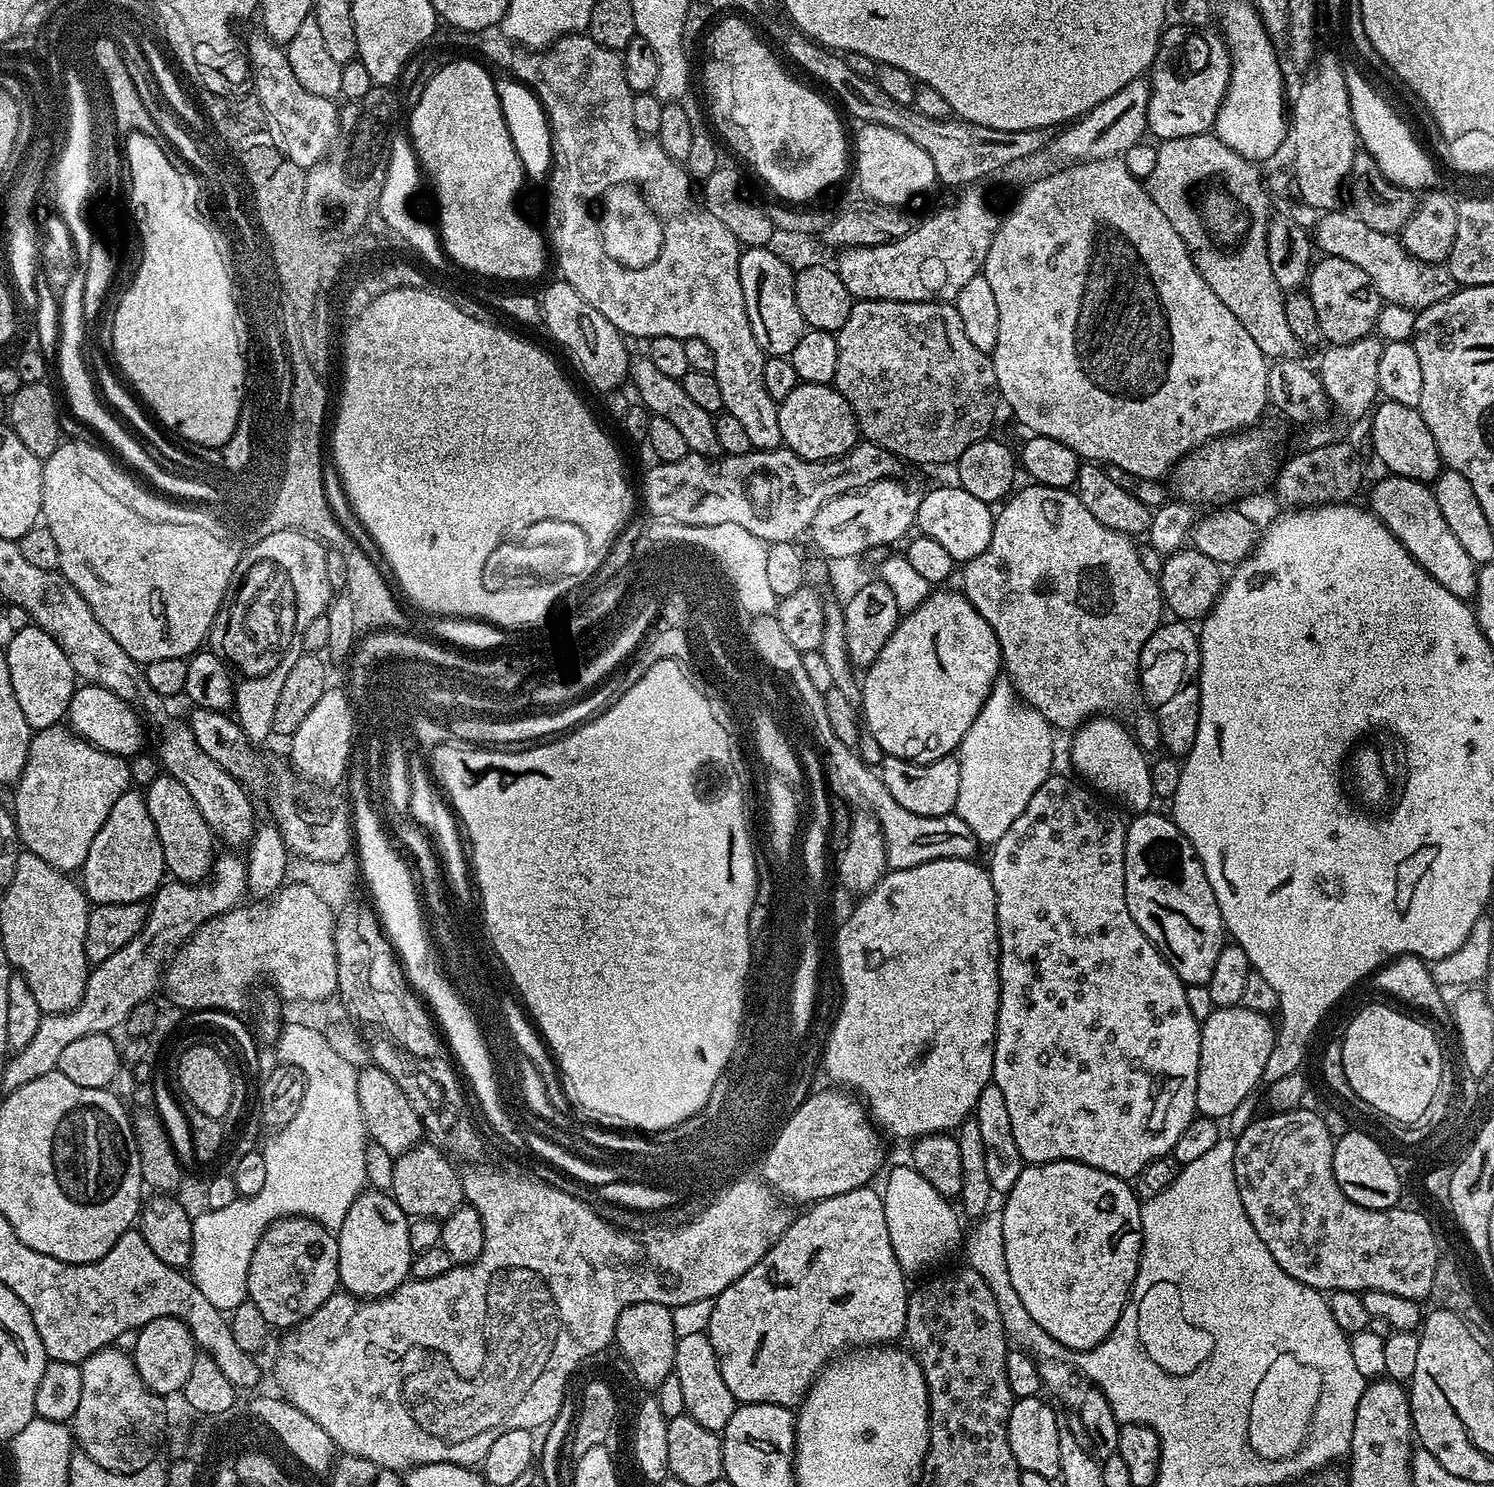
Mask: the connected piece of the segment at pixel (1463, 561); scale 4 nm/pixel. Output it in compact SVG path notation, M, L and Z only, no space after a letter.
M1385 475L1385 480L1380 480L1372 488L1372 493L1366 501L1367 507L1382 521L1406 546L1406 550L1418 562L1438 586L1446 586L1450 594L1465 602L1471 601L1476 594L1476 573L1478 566L1462 550L1458 538L1454 538L1450 526L1446 526L1446 518L1442 518L1442 510L1438 510L1436 493L1423 480L1411 480L1405 476Z

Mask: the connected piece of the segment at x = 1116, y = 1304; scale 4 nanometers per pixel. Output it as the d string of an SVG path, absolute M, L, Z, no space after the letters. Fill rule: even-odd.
M1055 1160L1049 1164L1028 1164L1018 1174L1018 1182L1003 1197L1000 1217L1010 1286L1022 1298L1026 1314L1050 1338L1062 1342L1073 1353L1085 1352L1108 1337L1132 1293L1142 1250L1142 1200L1132 1193L1128 1184L1131 1183L1127 1179L1106 1174L1094 1166Z

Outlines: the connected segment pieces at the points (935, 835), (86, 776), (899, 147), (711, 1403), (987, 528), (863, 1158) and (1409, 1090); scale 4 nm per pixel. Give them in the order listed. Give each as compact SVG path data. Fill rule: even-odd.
M821 723L817 727L816 739L819 747L824 752L825 750L828 751L828 760L826 756L826 784L831 795L841 800L847 800L849 805L859 806L861 809L872 813L872 817L880 824L882 838L886 842L886 858L888 859L889 869L913 868L914 866L922 866L922 862L934 862L935 860L970 860L977 855L975 852L976 848L978 849L978 842L972 837L970 826L966 826L966 822L962 822L960 816L955 814L919 816L918 814L910 814L910 810L902 810L902 806L898 806L898 802L894 802L894 798L890 798L890 794L879 775L869 765L865 764L853 749L848 748L842 742L838 742L838 738L834 738L828 723Z
M64 726L39 729L34 736L32 752L26 754L26 766L14 785L16 797L10 801L19 843L62 873L79 871L86 855L90 854L90 842L94 842L94 834L102 830L102 822L106 822L114 802L118 802L118 798L129 791L131 784L132 769L126 766L125 757L94 746Z
M864 124L861 132L854 136L854 172L860 179L860 188L867 199L874 203L885 204L886 207L904 206L907 200L915 198L919 192L927 190L931 184L937 183L934 162L930 162L930 154L922 150L915 142L910 142L906 134L898 134L898 130L890 130L890 126Z
M707 1332L686 1334L677 1339L672 1370L682 1386L686 1415L694 1418L698 1426L706 1426L706 1430L717 1434L723 1433L726 1422L730 1422L730 1414L734 1414L738 1406L738 1401L734 1394L730 1394L726 1381L722 1379L722 1370L718 1366L714 1346L710 1346Z
M932 488L921 495L915 527L919 535L929 536L938 542L953 562L967 562L990 546L993 519L994 512L990 505L974 498L974 494L965 488Z
M816 1090L808 1095L802 1102L802 1106L794 1110L792 1117L780 1125L779 1132L775 1133L774 1139L766 1148L767 1159L762 1163L764 1183L781 1197L804 1204L800 1206L808 1206L815 1201L834 1198L838 1194L846 1194L855 1188L871 1185L872 1175L879 1170L880 1163L884 1160L884 1144L880 1141L881 1133L872 1123L863 1103L847 1091L832 1091L836 1092Z
M1372 1004L1364 1008L1348 1024L1340 1040L1342 1046L1342 1066L1346 1070L1346 1082L1354 1090L1359 1103L1369 1104L1376 1112L1400 1122L1415 1122L1423 1117L1424 1103L1432 1096L1432 1088L1438 1082L1439 1055L1438 1046L1432 1044L1432 1036L1424 1033L1428 1026L1423 1019L1415 1020L1396 1008L1387 1008L1384 1004Z

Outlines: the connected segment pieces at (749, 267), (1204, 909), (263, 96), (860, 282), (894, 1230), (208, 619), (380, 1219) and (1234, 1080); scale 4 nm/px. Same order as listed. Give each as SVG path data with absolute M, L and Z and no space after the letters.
M767 246L744 248L740 253L740 281L742 298L746 298L746 314L760 349L768 356L791 357L794 346L798 346L806 331L802 310L798 310L794 298L796 272Z
M1149 810L1133 815L1126 824L1124 834L1124 881L1126 882L1126 906L1130 910L1130 914L1134 918L1134 922L1142 930L1142 934L1146 934L1148 941L1154 945L1161 954L1166 958L1166 962L1174 970L1174 974L1178 974L1178 978L1184 981L1185 985L1190 984L1207 984L1210 974L1214 974L1214 962L1218 962L1218 954L1224 949L1226 943L1226 929L1224 927L1224 919L1218 910L1218 898L1214 898L1214 890L1210 890L1210 882L1206 878L1206 870L1202 866L1202 862L1197 858L1196 852L1190 846L1190 842L1182 834L1182 830L1178 830L1178 826L1167 815L1159 816L1156 810Z
M255 30L246 36L246 51L250 65L250 88L258 102L266 109L267 125L271 131L271 139L279 145L278 149L285 154L286 161L296 170L313 168L319 160L325 159L336 147L340 134L340 108L335 99L327 100L318 94L310 94L298 78L294 78L294 70L290 70L288 53L279 44L275 44L262 30Z
M968 186L949 208L940 208L929 220L913 227L912 232L896 240L880 245L862 245L843 249L835 261L846 290L856 300L897 300L898 302L922 302L938 300L955 301L956 296L970 282L970 278L981 275L990 242L998 227L998 216L992 213L988 200L980 186Z
M915 1168L894 1169L882 1187L882 1199L886 1230L890 1230L890 1246L894 1250L894 1258L898 1258L900 1269L906 1274L920 1272L938 1263L943 1256L950 1255L959 1244L961 1247L961 1213L956 1208L952 1209L953 1201L938 1194L938 1190L934 1190L934 1186L930 1186L930 1182L926 1182Z
M65 439L58 446L58 450L54 450L54 454L50 454L47 460L43 461L40 511L43 523L50 530L50 534L54 534L54 543L58 546L58 562L60 563L58 570L68 579L70 586L74 586L74 590L78 590L78 594L86 600L86 606L90 606L90 610L102 626L102 630L106 630L106 634L110 634L110 638L114 638L114 642L118 642L118 646L122 646L122 650L126 650L126 654L130 654L132 660L146 666L150 662L162 658L187 658L205 647L204 639L207 638L208 631L210 636L221 615L224 595L228 593L228 585L232 583L234 573L241 567L241 545L238 546L234 541L227 540L220 533L215 518L210 513L203 512L206 511L203 507L189 506L184 502L173 502L171 499L157 494L151 487L141 483L135 475L125 471L103 447L100 448L95 448L94 445L87 444L84 440Z
M365 1190L361 1192L359 1198L350 1206L336 1236L340 1288L349 1296L375 1298L388 1296L399 1284L403 1284L405 1280L409 1279L414 1255L410 1246L409 1223L410 1217L401 1210L396 1199L387 1191Z
M1243 1006L1217 1008L1200 1025L1200 1057L1198 1058L1198 1086L1196 1111L1201 1116L1211 1116L1223 1121L1223 1116L1236 1112L1264 1078L1266 1062L1278 1028L1271 1015L1255 1012Z

